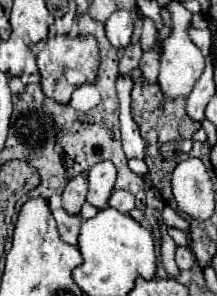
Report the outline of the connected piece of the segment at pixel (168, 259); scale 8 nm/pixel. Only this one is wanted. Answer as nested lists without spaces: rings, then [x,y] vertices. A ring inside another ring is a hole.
[[[160,221],[160,233],[162,233],[162,263],[168,271],[170,277],[178,277],[178,267],[176,267],[176,261],[174,261],[174,249],[176,249],[176,243],[172,241],[172,237],[168,235],[166,231],[166,223]]]

